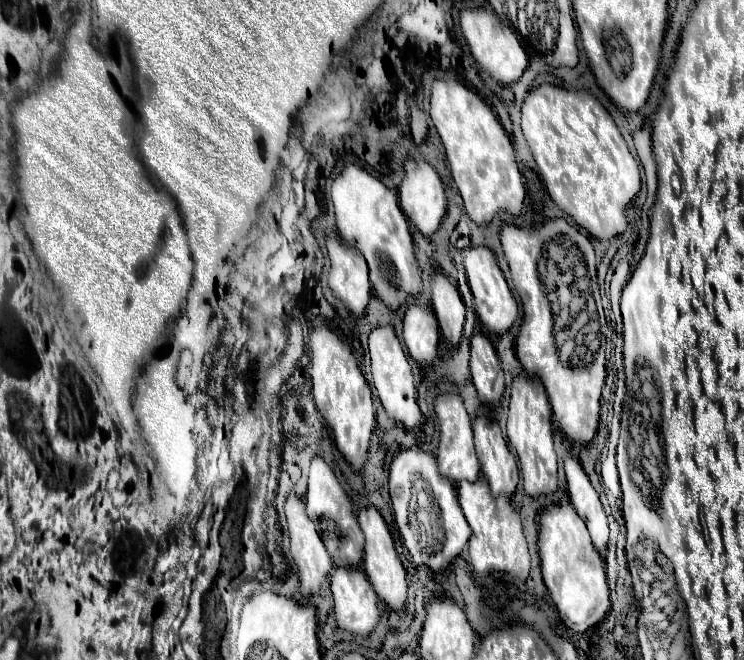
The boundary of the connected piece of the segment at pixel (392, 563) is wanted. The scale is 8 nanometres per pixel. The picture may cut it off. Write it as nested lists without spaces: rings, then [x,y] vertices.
[[[365,506],[359,510],[357,514],[357,520],[359,520],[359,526],[365,534],[365,554],[363,554],[363,570],[369,578],[369,582],[373,584],[375,592],[379,598],[383,598],[383,602],[393,608],[393,610],[401,610],[403,604],[405,604],[405,598],[407,598],[407,572],[397,556],[397,550],[395,550],[395,544],[393,544],[393,538],[391,538],[391,532],[381,516],[381,512],[375,508],[375,506]]]

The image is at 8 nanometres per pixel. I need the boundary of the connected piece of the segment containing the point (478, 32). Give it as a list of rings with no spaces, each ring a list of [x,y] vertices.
[[[465,8],[465,10],[461,10],[459,20],[461,20],[463,34],[467,38],[467,44],[471,48],[471,54],[475,56],[475,60],[479,62],[479,66],[485,72],[489,72],[501,84],[511,84],[521,78],[521,74],[525,72],[525,68],[529,64],[529,56],[527,56],[525,48],[521,46],[519,38],[515,36],[515,32],[509,26],[505,26],[505,22],[493,10]]]

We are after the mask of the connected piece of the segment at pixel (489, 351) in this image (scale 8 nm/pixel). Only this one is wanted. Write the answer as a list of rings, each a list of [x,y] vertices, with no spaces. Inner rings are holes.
[[[485,334],[471,338],[471,378],[485,404],[497,404],[503,396],[505,382],[497,352]]]

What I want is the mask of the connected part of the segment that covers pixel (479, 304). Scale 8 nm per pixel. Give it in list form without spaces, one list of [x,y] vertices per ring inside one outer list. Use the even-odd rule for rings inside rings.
[[[469,246],[467,250],[463,250],[463,264],[467,268],[467,278],[469,278],[469,286],[475,298],[475,312],[481,320],[481,324],[495,334],[503,334],[507,332],[515,318],[517,318],[517,302],[511,296],[511,290],[507,286],[507,280],[503,276],[503,272],[497,266],[495,254],[487,248],[487,246]]]

